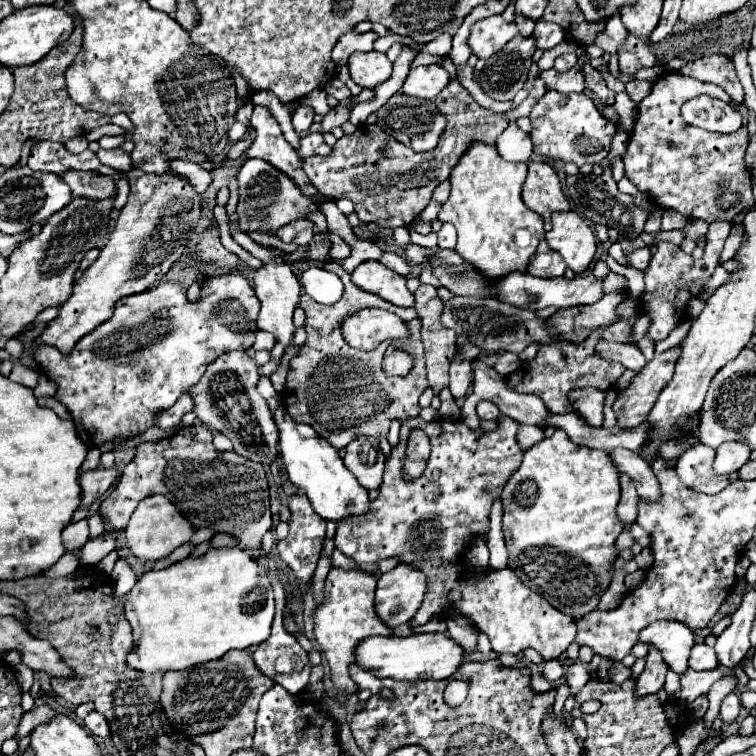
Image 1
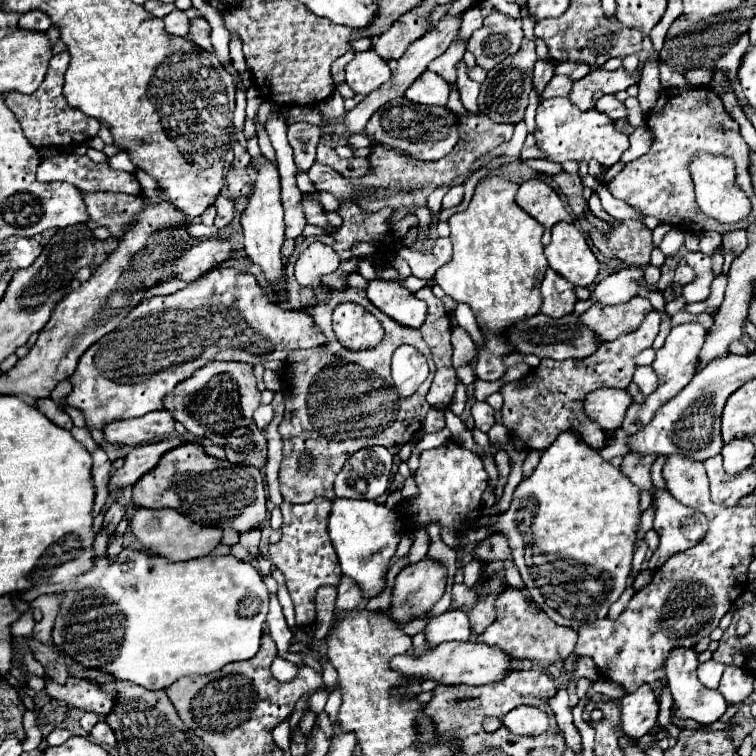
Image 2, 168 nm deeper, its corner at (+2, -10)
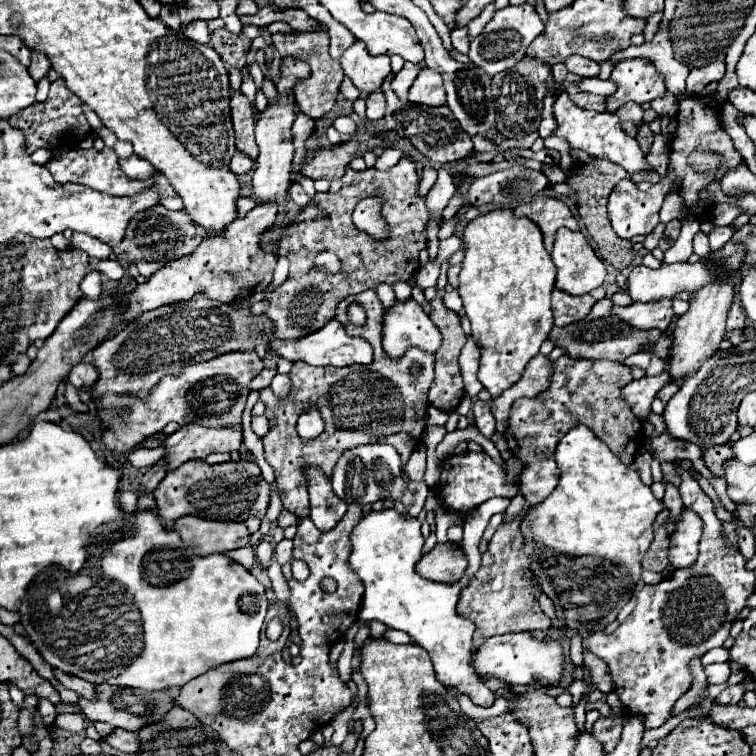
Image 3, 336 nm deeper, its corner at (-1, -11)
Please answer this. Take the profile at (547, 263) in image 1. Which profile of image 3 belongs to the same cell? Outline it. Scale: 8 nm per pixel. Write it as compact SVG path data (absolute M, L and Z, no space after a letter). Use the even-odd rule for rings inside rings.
M553 289L553 317L555 325L569 325L587 317L595 299L591 295L569 295L561 289Z

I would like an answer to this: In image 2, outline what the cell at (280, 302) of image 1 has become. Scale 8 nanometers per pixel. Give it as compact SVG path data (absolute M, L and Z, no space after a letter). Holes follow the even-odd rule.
M266 156L254 158L252 168L258 172L258 176L256 176L254 192L240 218L242 230L244 230L244 250L254 264L262 266L268 282L270 282L270 288L276 288L276 284L284 276L280 248L286 240L284 238L284 212L282 212L282 202L280 202L280 172L276 170L276 164L272 160L268 160Z

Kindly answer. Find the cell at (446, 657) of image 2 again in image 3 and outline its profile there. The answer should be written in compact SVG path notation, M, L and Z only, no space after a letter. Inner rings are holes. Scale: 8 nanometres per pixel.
M507 633L489 637L483 647L471 653L471 667L481 679L497 679L507 685L557 685L563 673L563 647L559 641L535 639L531 633Z

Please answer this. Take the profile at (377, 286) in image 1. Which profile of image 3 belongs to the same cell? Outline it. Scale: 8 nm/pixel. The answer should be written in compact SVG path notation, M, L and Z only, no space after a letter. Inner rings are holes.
M415 299L399 301L383 313L383 349L391 357L401 357L407 347L415 345L435 353L441 343L441 333L423 307Z

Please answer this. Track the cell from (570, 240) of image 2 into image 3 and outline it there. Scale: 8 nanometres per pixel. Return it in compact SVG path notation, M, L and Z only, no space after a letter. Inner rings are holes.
M559 229L551 257L557 267L557 289L571 295L585 295L603 285L605 265L583 233Z

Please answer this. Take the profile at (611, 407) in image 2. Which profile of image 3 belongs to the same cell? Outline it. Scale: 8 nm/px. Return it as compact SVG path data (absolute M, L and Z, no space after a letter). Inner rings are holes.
M667 371L661 373L659 377L643 377L623 387L621 399L631 407L637 419L643 419L651 411L651 399L657 395L659 387L663 387L663 383L669 383L669 381L671 377L667 375Z

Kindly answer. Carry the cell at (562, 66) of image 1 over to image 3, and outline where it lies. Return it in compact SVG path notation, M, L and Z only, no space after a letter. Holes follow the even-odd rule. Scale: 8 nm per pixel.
M571 55L565 61L565 65L571 73L581 75L581 77L597 77L599 75L599 65L591 59L585 59L585 57L579 57L579 55Z

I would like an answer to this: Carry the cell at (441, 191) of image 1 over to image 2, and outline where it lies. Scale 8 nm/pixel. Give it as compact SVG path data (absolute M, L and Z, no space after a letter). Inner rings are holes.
M456 186L452 188L446 196L444 196L444 202L442 202L442 208L452 208L452 206L458 206L464 198L464 186Z

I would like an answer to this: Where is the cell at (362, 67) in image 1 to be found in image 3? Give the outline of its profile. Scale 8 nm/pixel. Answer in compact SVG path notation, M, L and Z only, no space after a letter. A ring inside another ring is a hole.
M359 41L351 45L339 61L341 61L345 75L353 81L353 85L361 93L373 93L381 89L385 77L391 75L389 57L387 55L377 55L377 57L367 55L367 49Z

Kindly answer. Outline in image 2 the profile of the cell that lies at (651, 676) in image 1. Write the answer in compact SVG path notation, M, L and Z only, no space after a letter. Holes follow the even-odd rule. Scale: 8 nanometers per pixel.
M640 686L634 694L624 694L620 706L622 730L634 740L648 734L658 720L658 702L648 686Z

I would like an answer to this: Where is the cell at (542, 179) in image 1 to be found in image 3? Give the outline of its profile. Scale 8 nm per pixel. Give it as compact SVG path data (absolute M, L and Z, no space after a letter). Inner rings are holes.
M537 195L533 201L515 207L515 215L529 217L533 223L539 225L539 229L545 235L545 249L547 251L553 249L553 239L555 239L555 233L559 227L579 231L577 219L573 217L567 203L561 199L555 199L555 197Z

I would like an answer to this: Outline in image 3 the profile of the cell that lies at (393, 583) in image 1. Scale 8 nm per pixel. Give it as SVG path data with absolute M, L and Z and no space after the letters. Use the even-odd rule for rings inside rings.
M439 543L431 553L423 555L415 571L435 583L457 583L467 567L465 553L455 545Z

